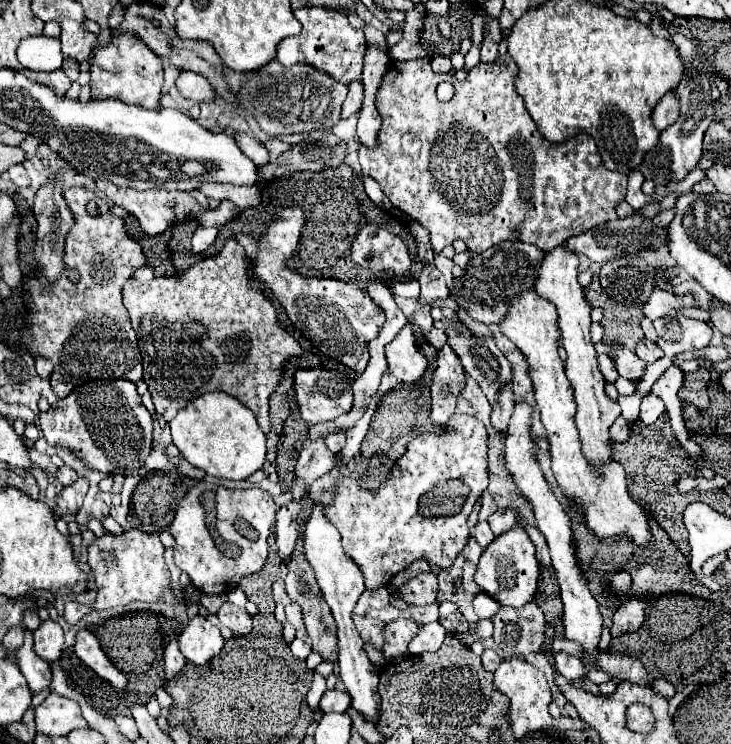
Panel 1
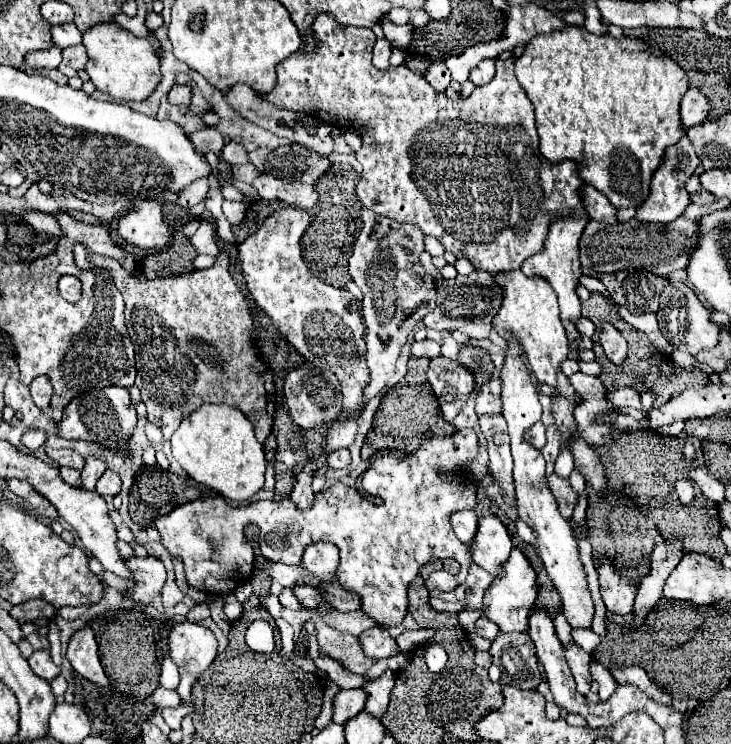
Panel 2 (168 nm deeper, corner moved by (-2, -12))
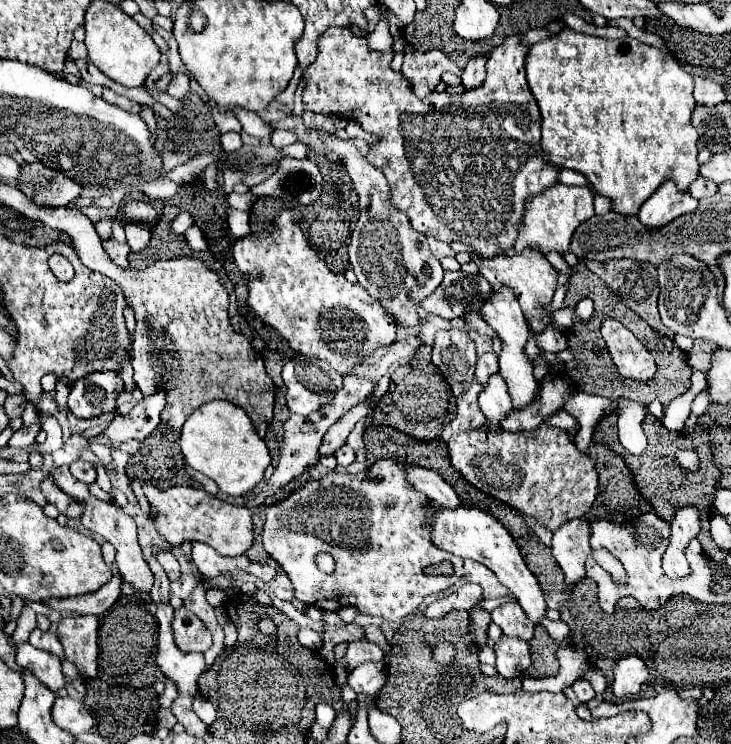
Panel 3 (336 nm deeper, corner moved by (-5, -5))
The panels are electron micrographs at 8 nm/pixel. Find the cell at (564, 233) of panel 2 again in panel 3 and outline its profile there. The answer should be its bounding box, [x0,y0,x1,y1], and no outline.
[513,185,593,253]

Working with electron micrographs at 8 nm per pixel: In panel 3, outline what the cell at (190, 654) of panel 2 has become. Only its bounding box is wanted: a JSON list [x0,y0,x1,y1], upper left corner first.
[173,607,211,653]

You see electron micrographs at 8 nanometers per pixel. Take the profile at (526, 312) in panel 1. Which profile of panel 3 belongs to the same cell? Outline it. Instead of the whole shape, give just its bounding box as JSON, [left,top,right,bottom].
[473,249,557,333]

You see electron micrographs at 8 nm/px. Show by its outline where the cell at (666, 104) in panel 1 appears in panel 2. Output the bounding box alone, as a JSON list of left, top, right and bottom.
[680,88,710,130]

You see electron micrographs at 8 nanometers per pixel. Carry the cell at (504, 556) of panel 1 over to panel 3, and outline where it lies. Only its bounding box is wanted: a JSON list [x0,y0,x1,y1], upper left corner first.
[491,603,533,641]

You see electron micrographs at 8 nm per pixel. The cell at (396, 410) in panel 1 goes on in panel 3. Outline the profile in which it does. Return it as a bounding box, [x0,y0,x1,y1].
[367,345,457,439]

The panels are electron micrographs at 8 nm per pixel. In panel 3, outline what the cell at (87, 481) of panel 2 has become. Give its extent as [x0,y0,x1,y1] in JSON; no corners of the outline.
[103,391,167,449]

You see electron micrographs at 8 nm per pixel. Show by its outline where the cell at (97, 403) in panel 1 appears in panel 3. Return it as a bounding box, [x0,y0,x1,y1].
[69,371,123,419]

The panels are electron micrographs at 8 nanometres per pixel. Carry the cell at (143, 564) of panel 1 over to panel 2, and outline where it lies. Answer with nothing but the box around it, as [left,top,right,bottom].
[122,556,166,610]

